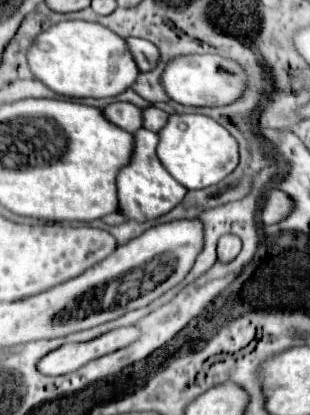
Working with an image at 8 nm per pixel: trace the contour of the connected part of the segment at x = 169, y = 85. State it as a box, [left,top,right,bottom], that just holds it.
[162,54,244,106]

